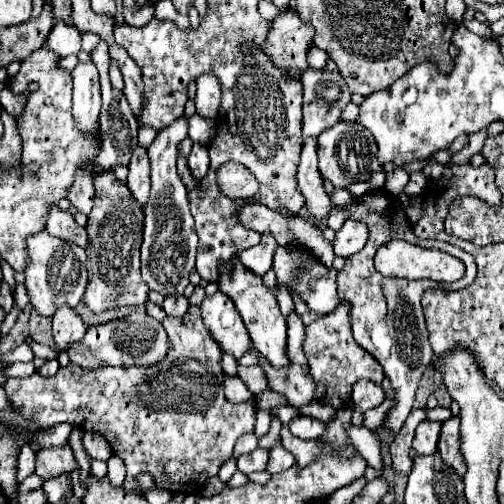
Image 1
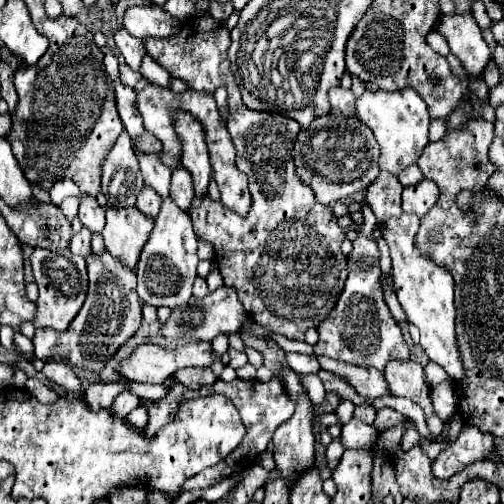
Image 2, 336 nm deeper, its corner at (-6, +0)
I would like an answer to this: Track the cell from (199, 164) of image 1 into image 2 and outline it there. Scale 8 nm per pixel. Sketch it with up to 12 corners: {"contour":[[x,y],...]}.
{"contour":[[173,171],[171,197],[183,211],[189,209],[195,189],[191,173]]}

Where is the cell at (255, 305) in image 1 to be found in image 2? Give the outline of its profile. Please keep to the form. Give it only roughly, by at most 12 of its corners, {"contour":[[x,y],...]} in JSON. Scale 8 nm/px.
{"contour":[[279,373],[295,413],[273,433],[289,485],[313,465],[315,415],[299,373]]}

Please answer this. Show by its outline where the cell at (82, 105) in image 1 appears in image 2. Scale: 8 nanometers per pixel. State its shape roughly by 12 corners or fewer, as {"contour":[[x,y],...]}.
{"contour":[[79,195],[79,219],[91,231],[105,225],[95,197]]}

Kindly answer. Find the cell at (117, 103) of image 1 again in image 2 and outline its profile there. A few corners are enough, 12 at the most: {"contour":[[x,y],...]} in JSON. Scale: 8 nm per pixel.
{"contour":[[123,131],[103,163],[109,207],[135,205],[143,177]]}

